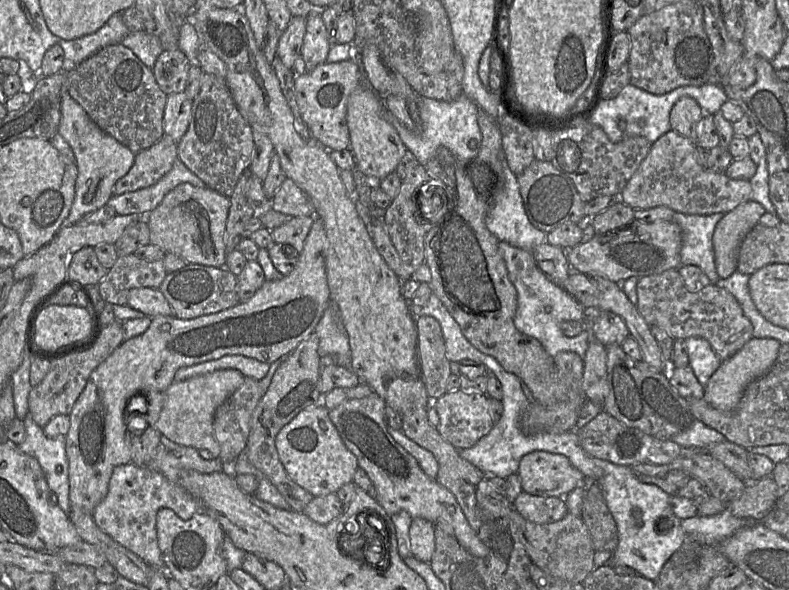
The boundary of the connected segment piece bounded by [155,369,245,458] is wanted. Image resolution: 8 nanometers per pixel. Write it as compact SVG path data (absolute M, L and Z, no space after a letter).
M222 369L208 374L173 382L165 390L165 401L156 429L176 444L207 451L214 458L220 456L220 446L214 437L213 419L216 409L244 382L244 375L235 369Z

